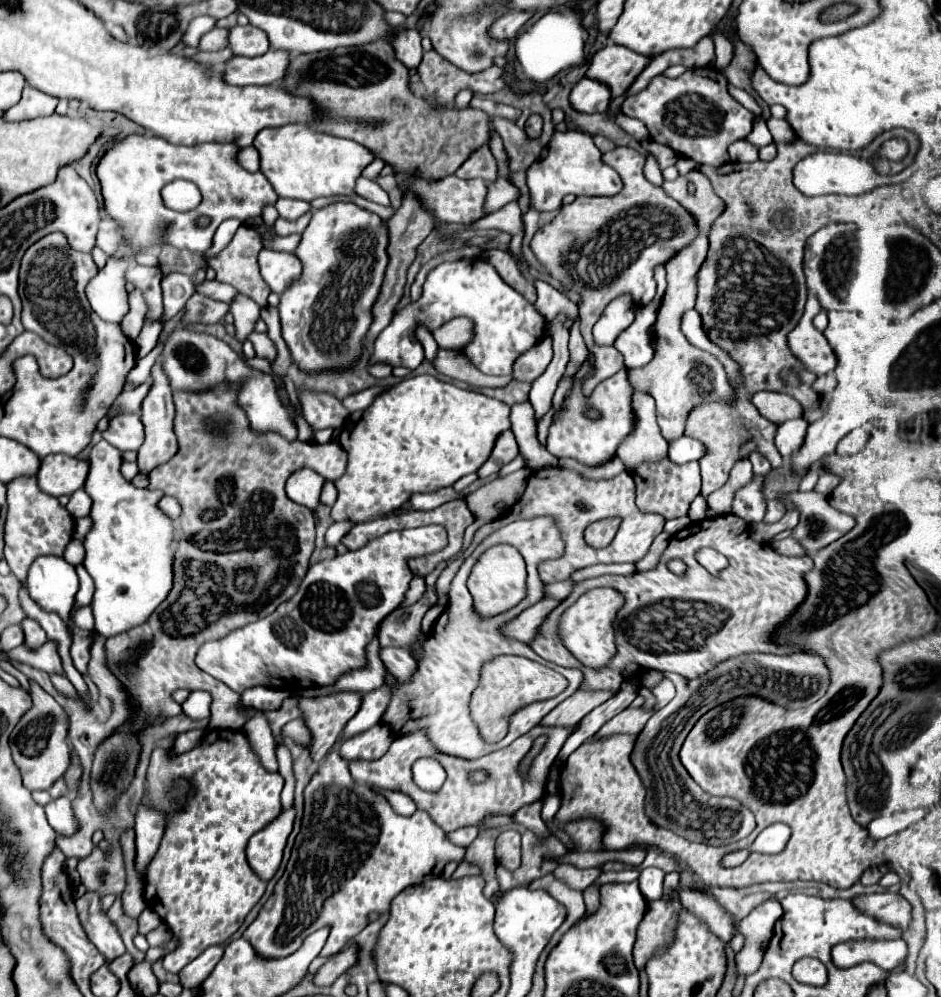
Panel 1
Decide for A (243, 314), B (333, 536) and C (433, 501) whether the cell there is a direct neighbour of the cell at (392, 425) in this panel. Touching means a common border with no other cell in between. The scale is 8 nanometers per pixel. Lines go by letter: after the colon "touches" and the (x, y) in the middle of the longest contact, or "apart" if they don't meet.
A: apart
B: touches (347, 519)
C: touches (430, 492)

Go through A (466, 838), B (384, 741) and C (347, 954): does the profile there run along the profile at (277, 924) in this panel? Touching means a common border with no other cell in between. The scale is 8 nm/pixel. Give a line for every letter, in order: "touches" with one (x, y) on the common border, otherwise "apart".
A: touches (453, 842)
B: touches (343, 758)
C: touches (341, 949)

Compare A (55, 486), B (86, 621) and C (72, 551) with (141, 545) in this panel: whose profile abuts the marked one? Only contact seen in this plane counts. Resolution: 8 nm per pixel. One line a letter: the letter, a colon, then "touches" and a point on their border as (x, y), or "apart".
A: touches (85, 479)
B: touches (93, 616)
C: touches (84, 552)

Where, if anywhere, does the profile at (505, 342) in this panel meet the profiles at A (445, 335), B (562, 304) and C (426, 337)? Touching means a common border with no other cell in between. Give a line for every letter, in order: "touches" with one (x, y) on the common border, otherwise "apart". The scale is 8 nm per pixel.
A: touches (457, 317)
B: touches (540, 314)
C: touches (419, 340)

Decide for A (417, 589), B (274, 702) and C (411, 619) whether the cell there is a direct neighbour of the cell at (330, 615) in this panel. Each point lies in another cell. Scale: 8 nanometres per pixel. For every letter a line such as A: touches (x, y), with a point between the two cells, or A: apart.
A: touches (407, 590)
B: touches (267, 685)
C: touches (384, 618)

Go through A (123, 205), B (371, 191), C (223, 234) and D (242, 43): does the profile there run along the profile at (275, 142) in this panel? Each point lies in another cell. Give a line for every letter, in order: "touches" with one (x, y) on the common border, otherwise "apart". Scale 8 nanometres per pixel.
A: touches (270, 183)
B: touches (355, 184)
C: apart
D: apart

